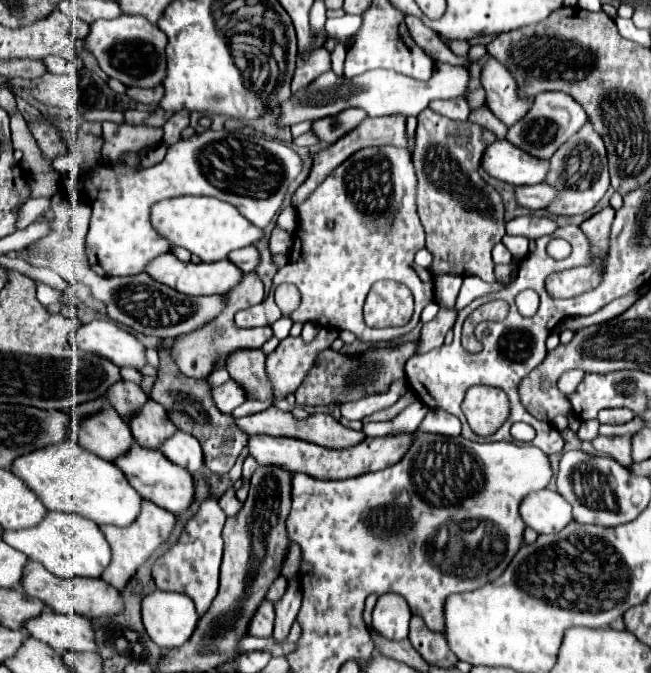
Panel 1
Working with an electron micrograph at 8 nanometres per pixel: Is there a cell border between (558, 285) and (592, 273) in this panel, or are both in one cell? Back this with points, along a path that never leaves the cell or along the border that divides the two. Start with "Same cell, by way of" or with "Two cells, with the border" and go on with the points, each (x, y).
Same cell, by way of (558, 286)

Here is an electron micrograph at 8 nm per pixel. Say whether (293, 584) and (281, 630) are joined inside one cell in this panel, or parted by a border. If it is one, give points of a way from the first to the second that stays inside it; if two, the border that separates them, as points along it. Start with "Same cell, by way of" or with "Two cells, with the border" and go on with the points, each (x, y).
Same cell, by way of (282, 618)

